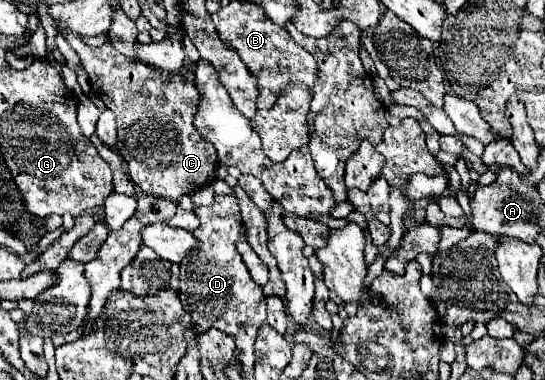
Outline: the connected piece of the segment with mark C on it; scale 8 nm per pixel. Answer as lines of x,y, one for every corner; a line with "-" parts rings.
65,32
65,40
79,54
89,76
89,86
117,116
119,156
129,166
129,178
143,192
179,200
215,180
217,152
193,126
199,92
177,72
159,72
141,62
131,62
109,44
89,46
79,36

